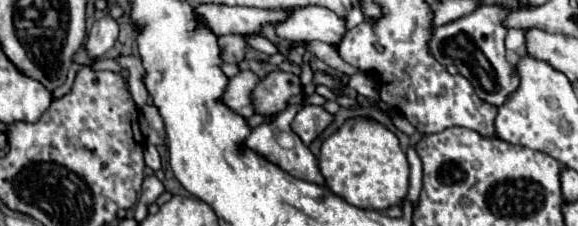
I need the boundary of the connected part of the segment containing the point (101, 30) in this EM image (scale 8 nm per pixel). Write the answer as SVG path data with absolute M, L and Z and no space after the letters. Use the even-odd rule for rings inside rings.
M113 16L99 18L93 24L93 28L89 32L89 38L87 38L87 44L85 44L89 56L93 56L93 58L105 56L107 50L115 44L117 36L119 36L119 24L117 24L117 20Z

